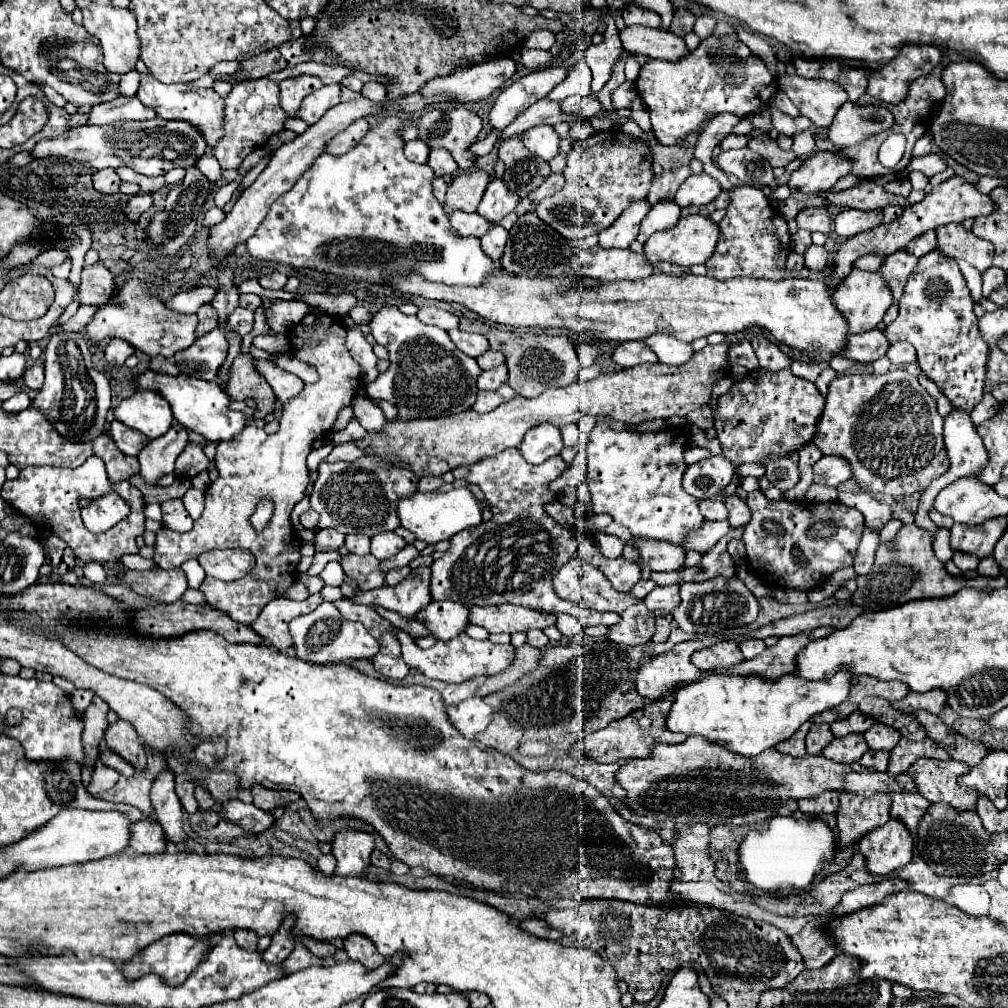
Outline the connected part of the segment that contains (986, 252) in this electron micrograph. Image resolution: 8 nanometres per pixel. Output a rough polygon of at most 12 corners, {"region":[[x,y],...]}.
{"region":[[963,224],[937,228],[939,250],[979,272],[991,266],[993,244]]}

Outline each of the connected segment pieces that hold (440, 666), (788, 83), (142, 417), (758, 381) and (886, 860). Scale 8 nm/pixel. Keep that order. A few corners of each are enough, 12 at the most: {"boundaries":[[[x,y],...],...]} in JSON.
{"boundaries":[[[395,630],[405,664],[459,684],[505,672],[513,644],[461,634],[421,650]],[[779,78],[817,128],[831,126],[847,92],[837,82]],[[137,390],[121,400],[115,420],[151,440],[173,422],[157,390]],[[753,370],[719,398],[735,466],[813,438],[825,398],[791,370]],[[897,818],[857,846],[879,876],[913,858],[913,834]]]}

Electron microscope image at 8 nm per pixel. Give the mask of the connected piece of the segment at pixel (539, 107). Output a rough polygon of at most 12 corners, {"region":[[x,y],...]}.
{"region":[[541,98],[519,114],[499,136],[523,136],[539,124],[575,122],[579,116],[561,114],[559,102]]}

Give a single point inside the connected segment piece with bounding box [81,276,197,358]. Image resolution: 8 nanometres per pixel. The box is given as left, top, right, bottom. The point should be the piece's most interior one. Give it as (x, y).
(133, 314)

